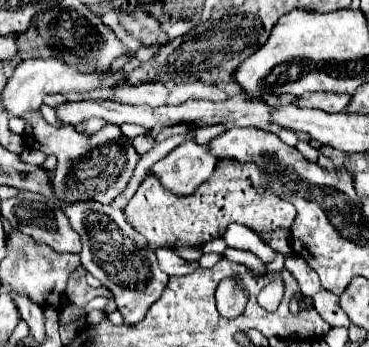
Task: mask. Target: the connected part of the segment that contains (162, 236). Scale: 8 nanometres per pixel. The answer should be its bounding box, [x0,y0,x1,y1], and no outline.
[124,158,296,250]

